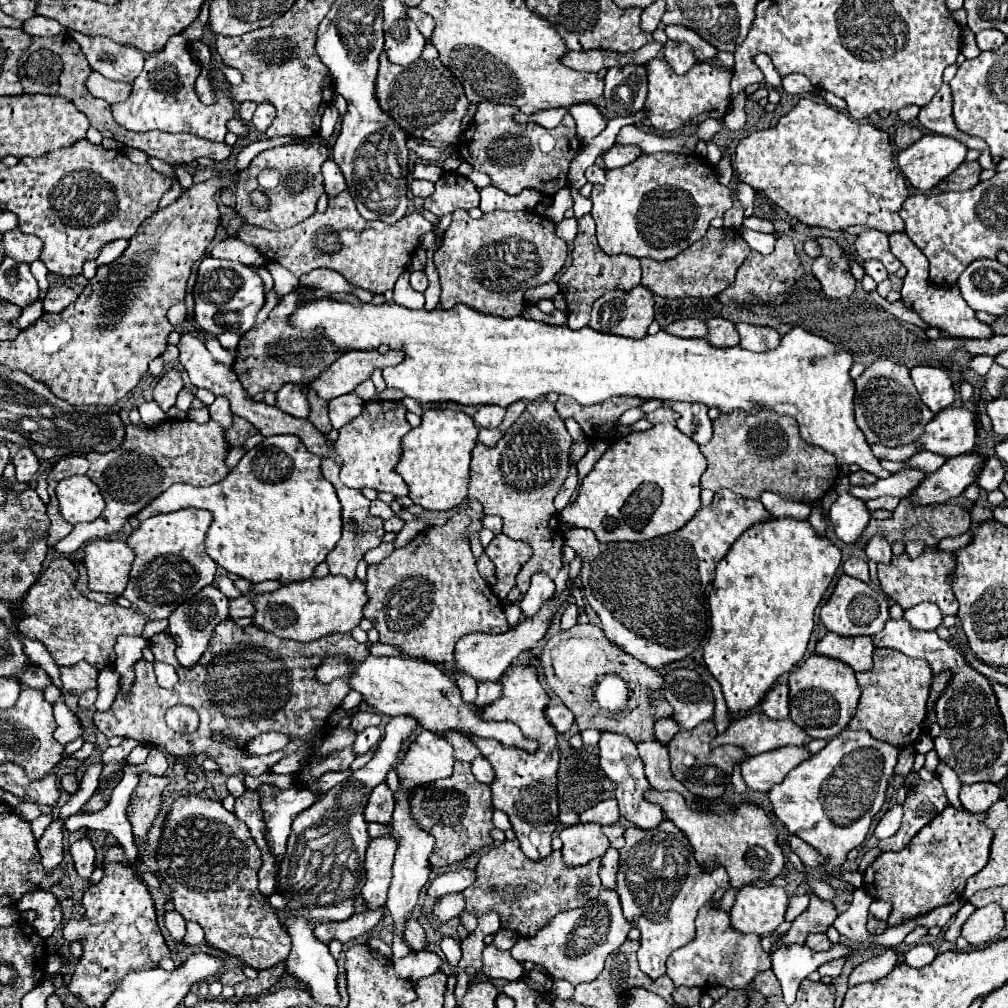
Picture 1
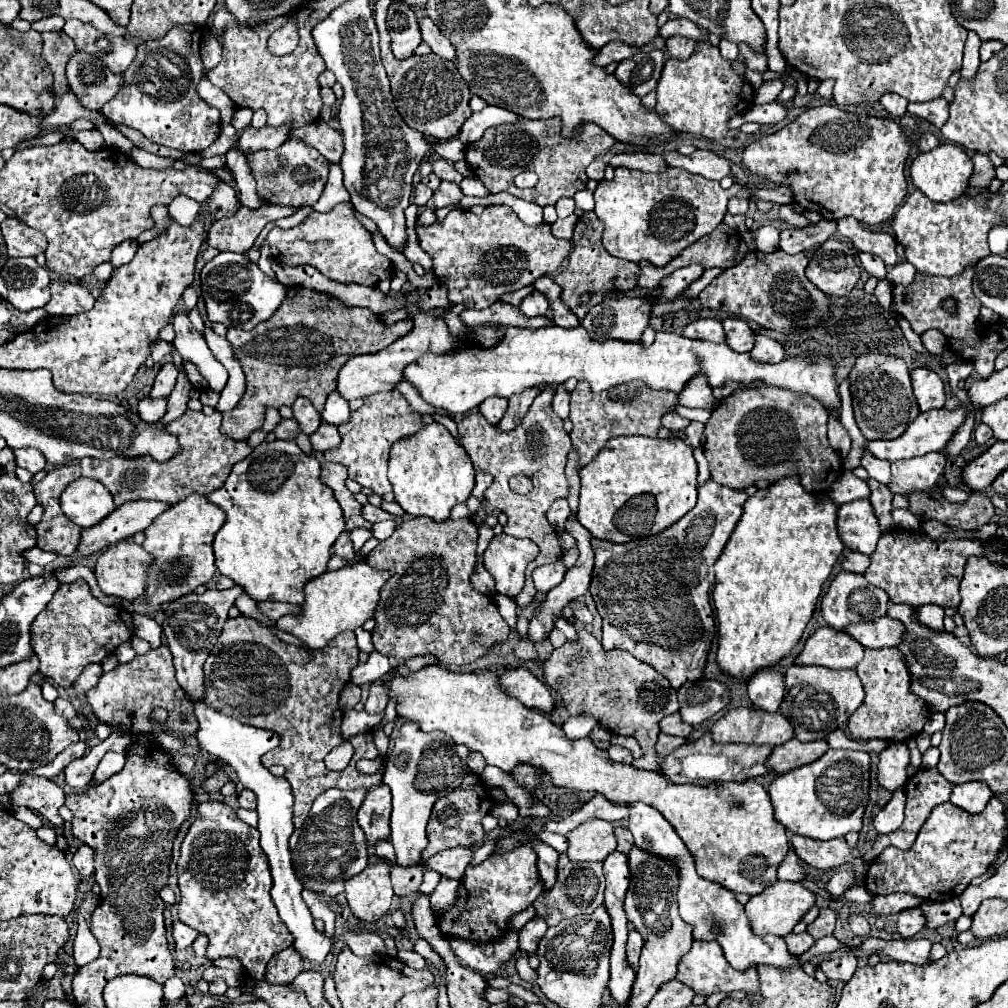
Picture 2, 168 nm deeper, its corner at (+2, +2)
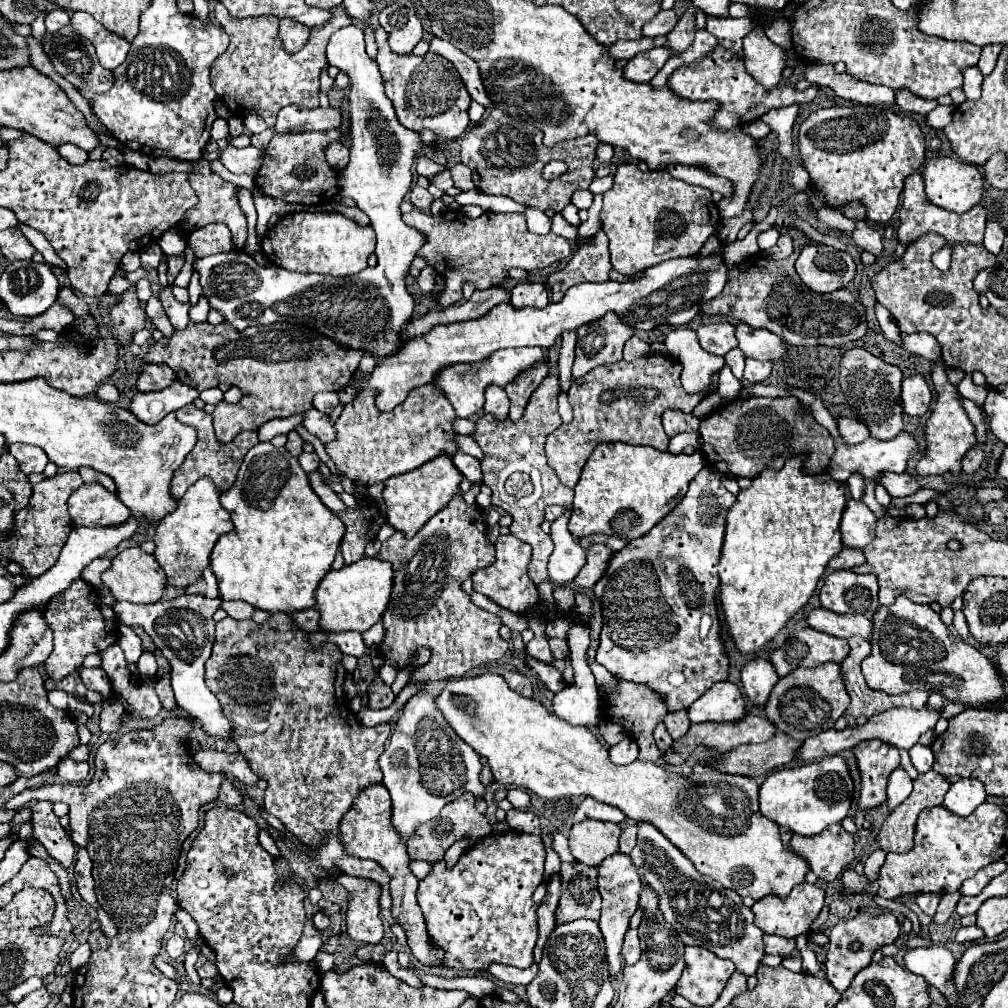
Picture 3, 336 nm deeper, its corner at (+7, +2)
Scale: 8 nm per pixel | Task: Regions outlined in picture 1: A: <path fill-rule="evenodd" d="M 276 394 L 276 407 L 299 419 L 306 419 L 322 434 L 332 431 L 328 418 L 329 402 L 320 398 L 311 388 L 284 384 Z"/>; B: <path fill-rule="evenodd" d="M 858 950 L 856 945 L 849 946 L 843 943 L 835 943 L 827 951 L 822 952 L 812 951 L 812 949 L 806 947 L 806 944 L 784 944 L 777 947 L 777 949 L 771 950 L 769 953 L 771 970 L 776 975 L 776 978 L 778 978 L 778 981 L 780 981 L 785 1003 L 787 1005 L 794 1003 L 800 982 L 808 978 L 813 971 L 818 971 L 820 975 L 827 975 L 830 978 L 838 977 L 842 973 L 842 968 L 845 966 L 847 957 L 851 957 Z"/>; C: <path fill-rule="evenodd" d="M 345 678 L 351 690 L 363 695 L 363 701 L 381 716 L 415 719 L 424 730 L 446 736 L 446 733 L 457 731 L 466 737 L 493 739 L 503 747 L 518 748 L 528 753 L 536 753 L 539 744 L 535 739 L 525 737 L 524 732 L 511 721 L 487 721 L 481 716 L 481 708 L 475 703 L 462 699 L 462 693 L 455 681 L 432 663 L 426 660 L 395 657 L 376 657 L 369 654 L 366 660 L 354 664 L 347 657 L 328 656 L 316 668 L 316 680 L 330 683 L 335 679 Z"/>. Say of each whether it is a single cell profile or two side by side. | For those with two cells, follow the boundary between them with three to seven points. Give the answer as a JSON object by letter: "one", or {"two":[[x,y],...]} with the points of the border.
{"A":{"two":[[306,389],[305,393],[309,405],[308,417]]},"B":{"two":[[845,959],[839,958],[825,962],[818,970]]},"C":"one"}

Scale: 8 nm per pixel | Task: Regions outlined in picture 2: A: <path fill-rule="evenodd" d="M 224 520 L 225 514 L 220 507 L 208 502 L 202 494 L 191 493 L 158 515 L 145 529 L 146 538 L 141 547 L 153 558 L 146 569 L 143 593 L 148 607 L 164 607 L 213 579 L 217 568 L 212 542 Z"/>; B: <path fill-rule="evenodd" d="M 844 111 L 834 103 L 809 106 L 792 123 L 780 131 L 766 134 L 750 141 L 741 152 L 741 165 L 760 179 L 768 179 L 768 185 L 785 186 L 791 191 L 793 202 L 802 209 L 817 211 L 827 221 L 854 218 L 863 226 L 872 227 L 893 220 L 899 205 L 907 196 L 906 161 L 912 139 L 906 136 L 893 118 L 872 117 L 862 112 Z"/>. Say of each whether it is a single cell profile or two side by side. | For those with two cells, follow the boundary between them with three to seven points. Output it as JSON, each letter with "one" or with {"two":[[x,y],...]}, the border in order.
{"A":"one","B":"one"}

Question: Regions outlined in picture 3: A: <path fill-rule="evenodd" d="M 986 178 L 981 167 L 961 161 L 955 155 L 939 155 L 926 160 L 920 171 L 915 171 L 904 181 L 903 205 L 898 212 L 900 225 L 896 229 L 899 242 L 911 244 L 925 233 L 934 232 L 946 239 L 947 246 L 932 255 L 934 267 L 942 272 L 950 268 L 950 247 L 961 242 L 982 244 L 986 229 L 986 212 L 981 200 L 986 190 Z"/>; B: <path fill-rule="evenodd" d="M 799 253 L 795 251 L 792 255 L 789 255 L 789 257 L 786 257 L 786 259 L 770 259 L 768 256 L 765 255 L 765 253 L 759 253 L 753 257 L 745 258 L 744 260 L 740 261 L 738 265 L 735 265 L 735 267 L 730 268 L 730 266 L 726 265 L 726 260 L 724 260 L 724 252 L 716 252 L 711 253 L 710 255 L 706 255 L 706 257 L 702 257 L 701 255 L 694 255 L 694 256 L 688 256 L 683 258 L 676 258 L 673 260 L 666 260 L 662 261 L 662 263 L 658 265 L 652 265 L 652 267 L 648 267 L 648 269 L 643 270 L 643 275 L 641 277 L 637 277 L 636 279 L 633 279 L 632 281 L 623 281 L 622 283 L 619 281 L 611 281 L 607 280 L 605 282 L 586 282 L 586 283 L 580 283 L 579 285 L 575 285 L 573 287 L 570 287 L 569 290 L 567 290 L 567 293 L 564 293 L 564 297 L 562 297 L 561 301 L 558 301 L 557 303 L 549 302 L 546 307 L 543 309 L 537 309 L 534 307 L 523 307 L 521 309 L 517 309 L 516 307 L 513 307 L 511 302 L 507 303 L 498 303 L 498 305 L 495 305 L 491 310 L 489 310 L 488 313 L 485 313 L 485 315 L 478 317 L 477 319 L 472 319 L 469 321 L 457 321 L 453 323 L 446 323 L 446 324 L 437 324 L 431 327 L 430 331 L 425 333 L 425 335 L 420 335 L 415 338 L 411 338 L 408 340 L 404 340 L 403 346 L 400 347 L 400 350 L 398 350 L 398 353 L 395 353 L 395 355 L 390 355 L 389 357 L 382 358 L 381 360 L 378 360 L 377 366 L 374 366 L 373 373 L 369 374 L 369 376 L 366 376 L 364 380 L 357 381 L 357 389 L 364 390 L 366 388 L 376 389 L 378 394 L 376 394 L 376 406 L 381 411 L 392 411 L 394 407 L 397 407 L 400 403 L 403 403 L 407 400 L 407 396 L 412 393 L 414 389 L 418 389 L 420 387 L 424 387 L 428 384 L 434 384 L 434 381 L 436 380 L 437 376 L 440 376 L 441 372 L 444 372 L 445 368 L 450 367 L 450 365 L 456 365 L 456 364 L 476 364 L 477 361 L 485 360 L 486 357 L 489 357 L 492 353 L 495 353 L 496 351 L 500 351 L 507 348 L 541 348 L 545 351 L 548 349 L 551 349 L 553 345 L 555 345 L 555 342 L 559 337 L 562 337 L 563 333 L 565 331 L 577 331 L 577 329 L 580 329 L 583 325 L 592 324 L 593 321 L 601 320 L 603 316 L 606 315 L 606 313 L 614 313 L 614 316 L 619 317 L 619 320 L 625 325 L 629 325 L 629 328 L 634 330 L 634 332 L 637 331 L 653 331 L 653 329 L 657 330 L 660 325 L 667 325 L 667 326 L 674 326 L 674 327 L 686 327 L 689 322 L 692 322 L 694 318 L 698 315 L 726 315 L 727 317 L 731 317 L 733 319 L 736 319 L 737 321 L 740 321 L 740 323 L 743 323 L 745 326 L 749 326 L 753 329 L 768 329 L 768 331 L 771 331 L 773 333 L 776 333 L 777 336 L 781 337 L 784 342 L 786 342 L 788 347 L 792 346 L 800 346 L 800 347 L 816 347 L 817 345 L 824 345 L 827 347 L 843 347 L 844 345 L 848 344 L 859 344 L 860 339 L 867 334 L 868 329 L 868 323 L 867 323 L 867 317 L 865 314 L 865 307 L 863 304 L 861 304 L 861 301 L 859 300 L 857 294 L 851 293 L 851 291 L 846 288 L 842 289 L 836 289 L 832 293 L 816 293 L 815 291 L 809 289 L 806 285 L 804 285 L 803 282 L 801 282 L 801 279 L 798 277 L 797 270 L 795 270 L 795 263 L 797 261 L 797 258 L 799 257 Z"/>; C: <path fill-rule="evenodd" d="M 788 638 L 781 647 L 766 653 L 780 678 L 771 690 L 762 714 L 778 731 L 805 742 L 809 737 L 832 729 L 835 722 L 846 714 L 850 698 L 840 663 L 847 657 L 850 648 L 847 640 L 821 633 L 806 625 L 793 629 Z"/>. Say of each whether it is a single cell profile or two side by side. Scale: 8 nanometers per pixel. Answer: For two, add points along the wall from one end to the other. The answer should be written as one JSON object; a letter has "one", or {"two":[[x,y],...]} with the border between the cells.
{"A":{"two":[[919,172],[922,174],[924,193],[938,206],[955,212],[964,212],[979,204]]},"B":{"two":[[730,268],[727,272],[727,280],[722,291],[709,299],[700,308],[701,314]]},"C":{"two":[[839,664],[827,661],[811,667],[799,666],[780,678]]}}

